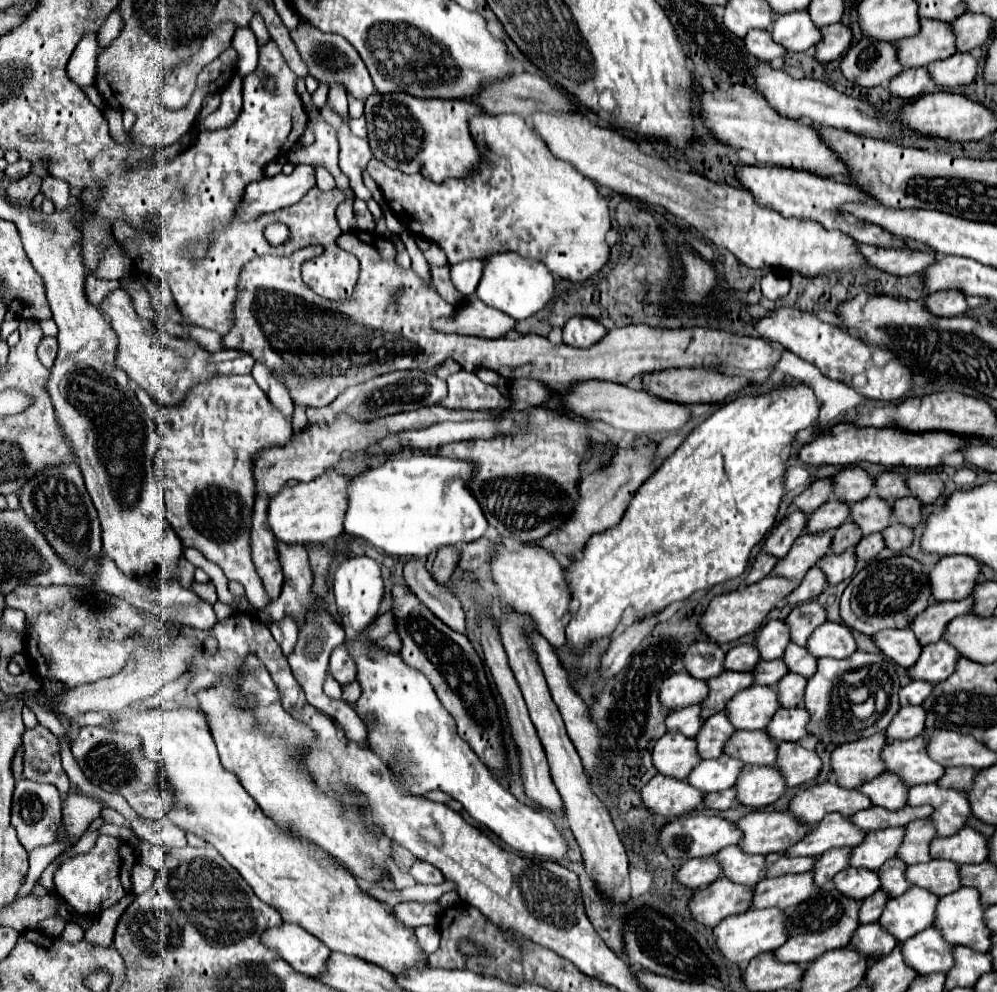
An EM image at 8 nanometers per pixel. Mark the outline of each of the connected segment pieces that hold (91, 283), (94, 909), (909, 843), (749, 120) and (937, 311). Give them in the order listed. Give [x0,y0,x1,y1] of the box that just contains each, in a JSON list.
[[86,273,122,307],[54,835,136,917],[898,819,936,863],[702,85,850,179],[922,291,968,317]]

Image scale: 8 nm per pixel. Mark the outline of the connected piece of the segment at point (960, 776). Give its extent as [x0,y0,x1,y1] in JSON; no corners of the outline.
[940,767,978,791]

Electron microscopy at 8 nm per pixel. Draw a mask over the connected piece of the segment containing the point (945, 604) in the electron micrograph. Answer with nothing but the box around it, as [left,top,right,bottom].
[912,599,974,645]

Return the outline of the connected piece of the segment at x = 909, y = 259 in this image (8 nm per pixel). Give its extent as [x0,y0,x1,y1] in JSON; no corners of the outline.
[858,245,934,275]

